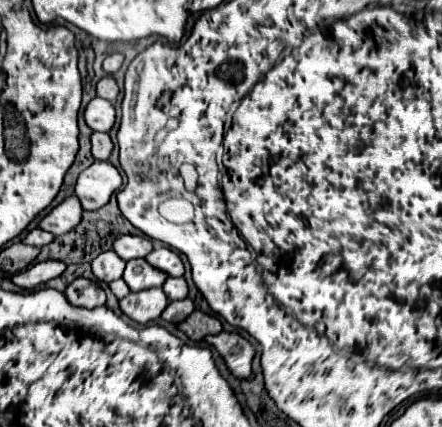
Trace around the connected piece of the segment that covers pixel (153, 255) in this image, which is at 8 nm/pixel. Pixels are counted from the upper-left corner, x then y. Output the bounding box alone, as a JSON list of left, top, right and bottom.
[146,246,184,276]

